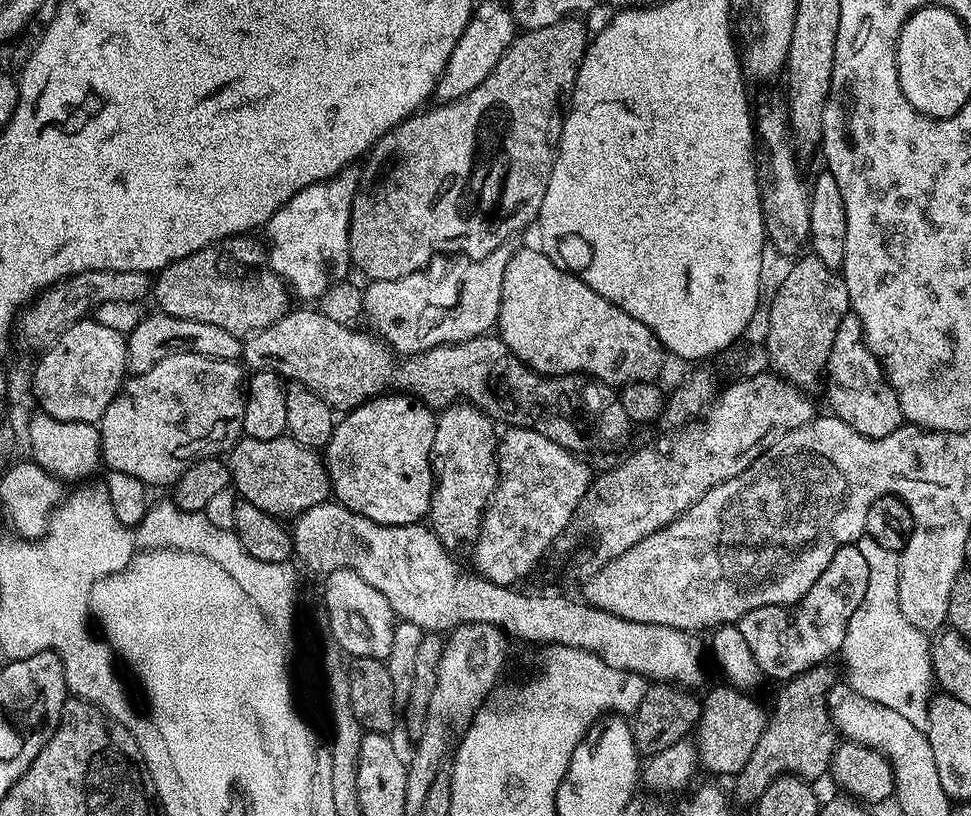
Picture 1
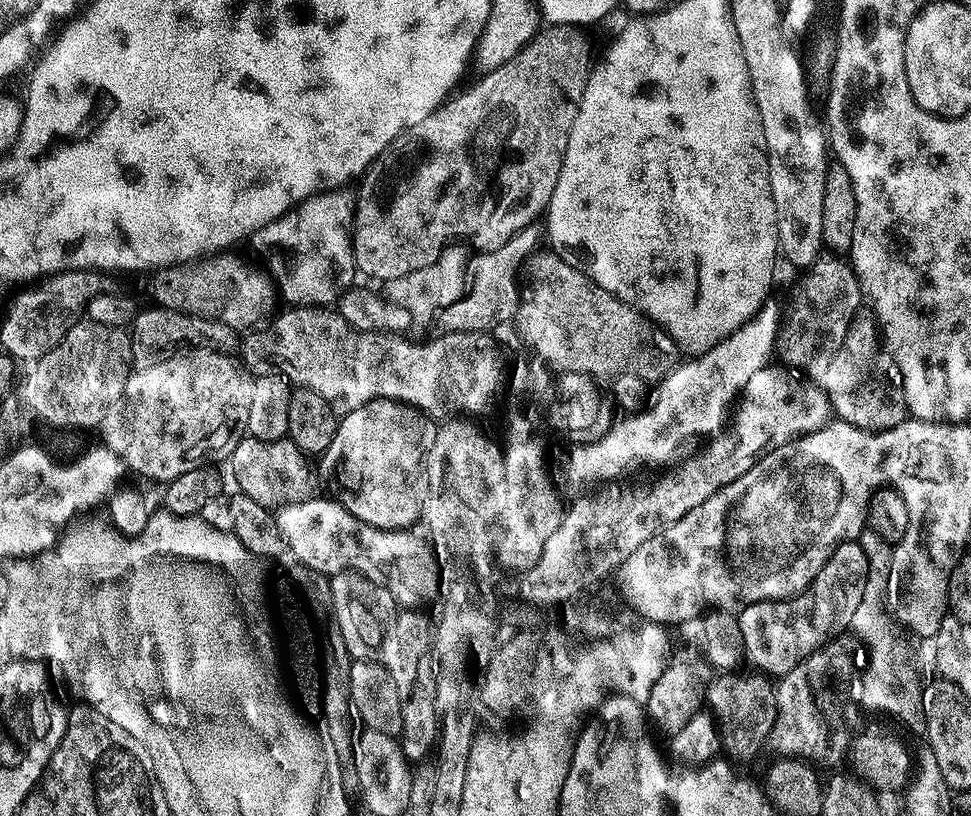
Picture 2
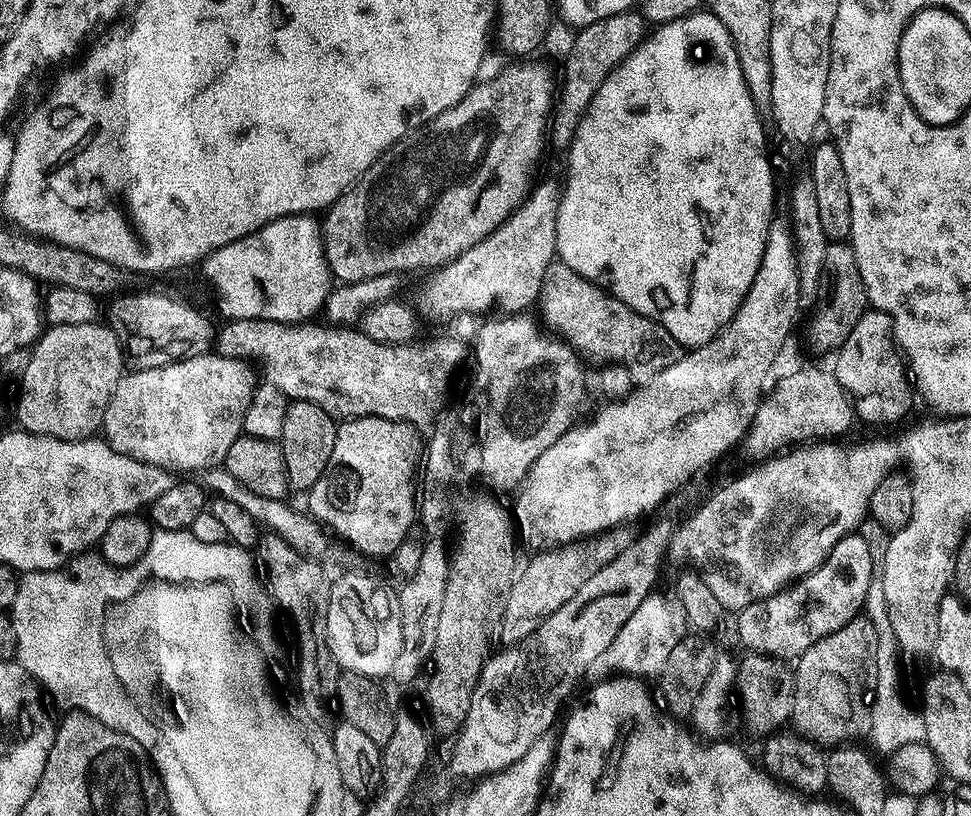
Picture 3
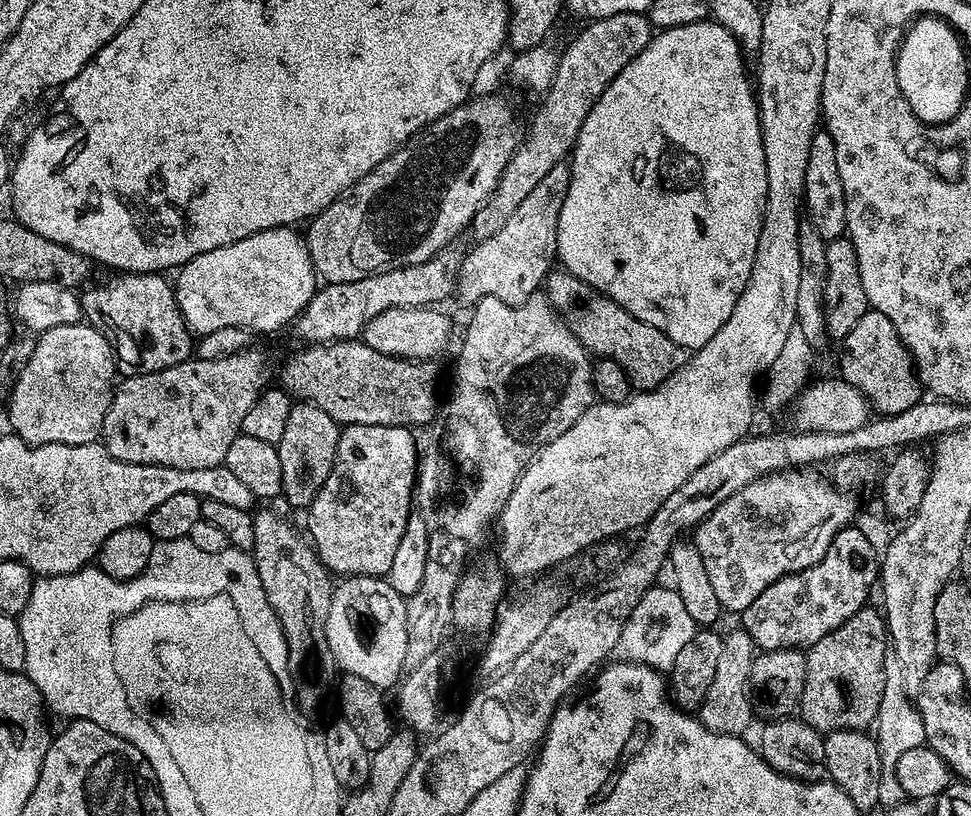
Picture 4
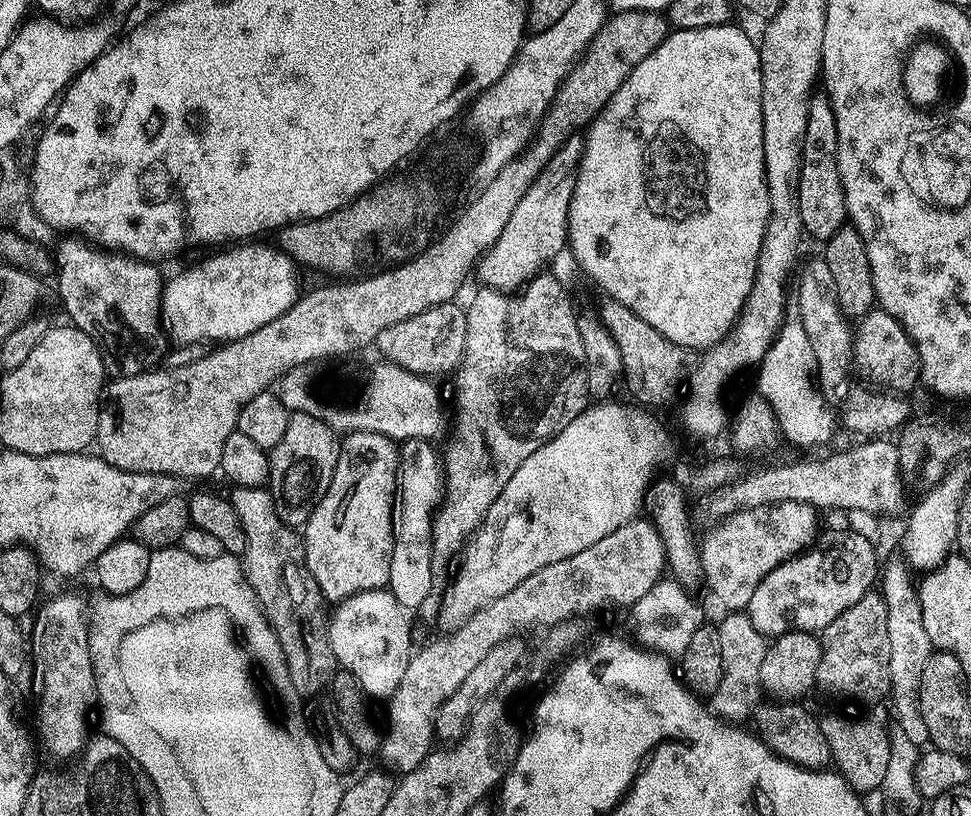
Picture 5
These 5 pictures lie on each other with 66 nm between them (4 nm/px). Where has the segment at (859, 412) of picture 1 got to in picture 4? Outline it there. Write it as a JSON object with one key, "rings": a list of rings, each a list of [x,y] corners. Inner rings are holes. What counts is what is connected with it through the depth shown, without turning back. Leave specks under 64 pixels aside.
{"rings":[[[875,310],[862,314],[862,318],[858,318],[858,326],[850,330],[841,348],[844,349],[840,352],[839,375],[845,383],[860,391],[873,413],[893,416],[921,403],[922,385],[912,355],[886,314]]]}

